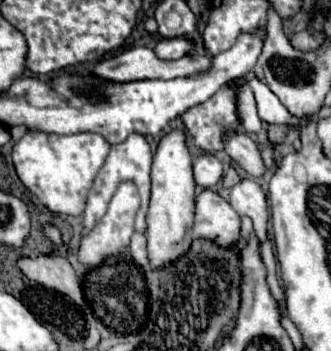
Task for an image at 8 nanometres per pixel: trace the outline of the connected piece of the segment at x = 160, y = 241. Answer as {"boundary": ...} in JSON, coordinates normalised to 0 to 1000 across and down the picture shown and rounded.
{"boundary":[[[517,373],[480,402],[456,481],[456,578],[441,615],[438,670],[444,726],[462,772],[492,766],[498,755],[523,749],[535,732],[571,715],[571,698],[583,687],[577,675],[583,601],[589,601],[589,516],[577,481],[577,442],[559,413],[559,379]]]}

